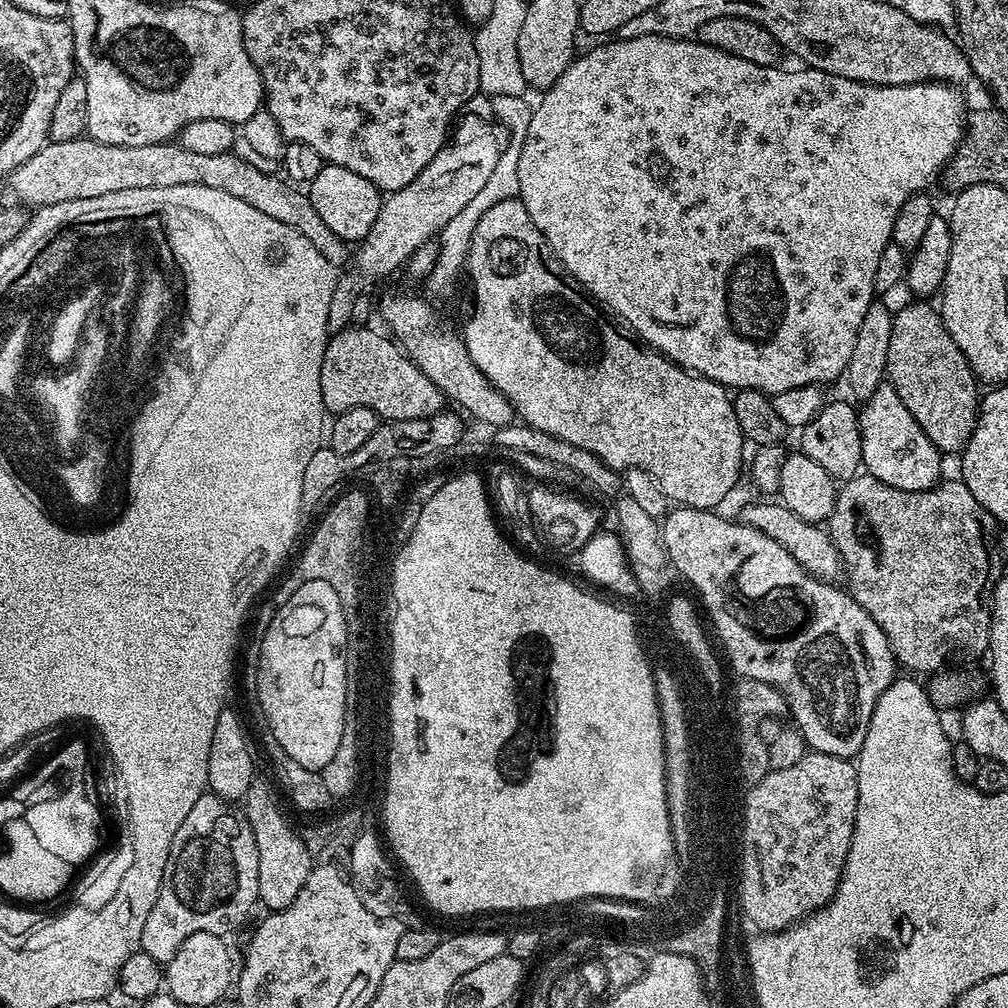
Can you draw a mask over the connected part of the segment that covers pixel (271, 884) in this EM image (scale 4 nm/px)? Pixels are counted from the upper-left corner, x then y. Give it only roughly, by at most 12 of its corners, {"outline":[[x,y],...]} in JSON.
{"outline":[[261,782],[242,801],[258,846],[259,903],[280,912],[314,867]]}

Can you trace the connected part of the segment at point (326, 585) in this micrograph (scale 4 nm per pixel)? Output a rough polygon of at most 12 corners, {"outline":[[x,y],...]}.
{"outline":[[306,582],[260,640],[257,698],[278,746],[323,770],[342,742],[348,632]]}

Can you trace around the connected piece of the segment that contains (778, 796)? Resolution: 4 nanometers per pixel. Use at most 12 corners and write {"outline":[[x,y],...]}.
{"outline":[[852,760],[768,770],[738,833],[740,908],[782,932],[836,892]]}

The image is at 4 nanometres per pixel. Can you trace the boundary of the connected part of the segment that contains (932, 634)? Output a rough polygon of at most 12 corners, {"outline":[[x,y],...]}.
{"outline":[[857,474],[826,521],[909,673],[988,652],[988,548],[963,479]]}

